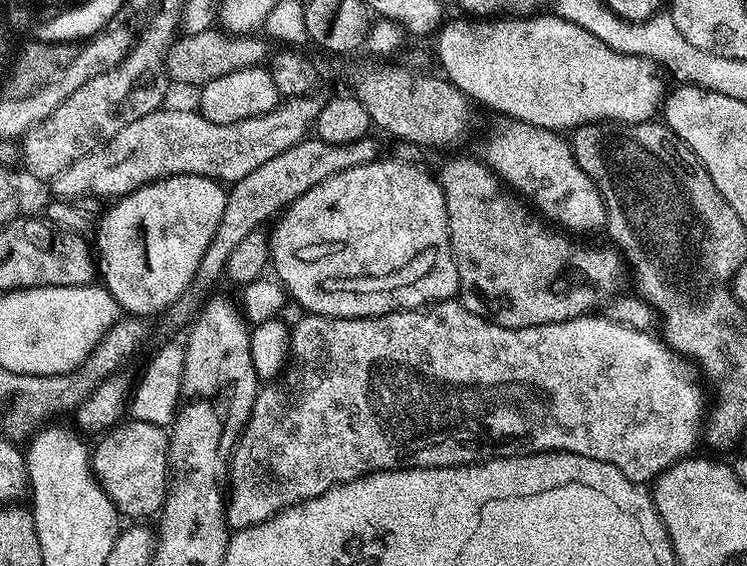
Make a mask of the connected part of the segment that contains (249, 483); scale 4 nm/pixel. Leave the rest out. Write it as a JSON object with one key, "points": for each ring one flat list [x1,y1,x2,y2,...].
{"points":[[450,299,425,307,423,310,388,312,385,316,360,316,357,320,343,320,341,316,317,316,315,314,304,314,301,317,301,320,296,325,291,325,290,328,290,355,288,357,288,363,282,373,282,378,277,379,275,382,265,383,257,391,256,401,252,407,248,425,244,427,243,432,240,434,240,439,236,441,236,449,232,451,232,459,230,461,230,499,226,504,228,527,232,530,252,528,255,524,269,520,271,516,275,516,277,512,281,512,284,508,290,508,294,504,302,504,305,500,309,500,315,496,321,496,323,492,330,490,334,484,345,484,351,480,358,479,360,476,367,476,369,472,394,472,397,468,438,468,441,466,455,468,456,465,468,461,479,462,481,460,491,460,497,456,529,456,535,452,569,452,570,454,585,456,586,458,594,458,598,462,606,462,610,466,618,469,626,478,633,480,635,484,644,486,649,482,655,481,657,476,660,476,680,460,691,457,693,455,692,447,696,444,696,436,698,440,702,432,700,394,695,386,680,373,679,366,672,361,674,359,672,350,657,339,657,337,656,341,652,337,653,333,651,331,640,331,638,329,627,328,626,326,614,325,602,314,585,314,576,316,566,322,558,322,557,324,543,324,542,326,530,326,529,328,507,328,506,326,492,324,489,320,483,320,478,314,470,314,470,310,466,310,463,304,457,302,455,299]]}

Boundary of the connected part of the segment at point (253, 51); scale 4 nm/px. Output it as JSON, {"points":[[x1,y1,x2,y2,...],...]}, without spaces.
{"points":[[216,28,202,31,200,34,181,35,168,48,164,57,164,68,173,83,200,88,222,74,261,65,267,57,268,49,266,50,265,44,256,38,258,37,229,34]]}

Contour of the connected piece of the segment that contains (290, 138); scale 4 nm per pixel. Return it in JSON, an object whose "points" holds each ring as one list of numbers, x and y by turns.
{"points":[[316,94,289,96,281,99,276,108,266,114,251,116,229,124,210,122,196,110,187,112,184,108,161,106,156,111,130,122,130,126,122,126,122,130,118,130,118,134,114,134,114,138,110,138,102,146,90,150,90,154,78,158,70,166,66,166,66,170,53,176,50,181,51,195,69,202,80,198,76,196,119,198,128,196,144,184,153,184,155,180,162,180,166,176,205,176,231,186,236,181,246,178,246,174,250,174,250,170,258,170,258,166,262,166,262,162,270,162,270,158,278,158,278,154,282,154,282,150,290,150,290,146,305,139,313,131,320,113,321,103,321,97,316,97]]}

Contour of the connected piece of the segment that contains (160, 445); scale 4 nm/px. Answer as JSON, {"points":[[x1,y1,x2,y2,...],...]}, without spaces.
{"points":[[135,418,125,419,105,431,90,452,92,475,110,497,121,517,155,517,164,505,170,474,168,466,169,433,159,424]]}

